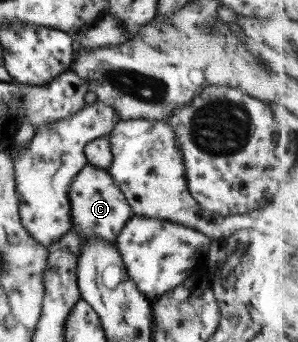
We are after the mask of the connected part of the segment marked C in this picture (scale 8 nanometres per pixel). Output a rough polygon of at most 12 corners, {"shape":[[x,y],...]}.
{"shape":[[109,172],[70,184],[71,229],[112,242],[133,211]]}

